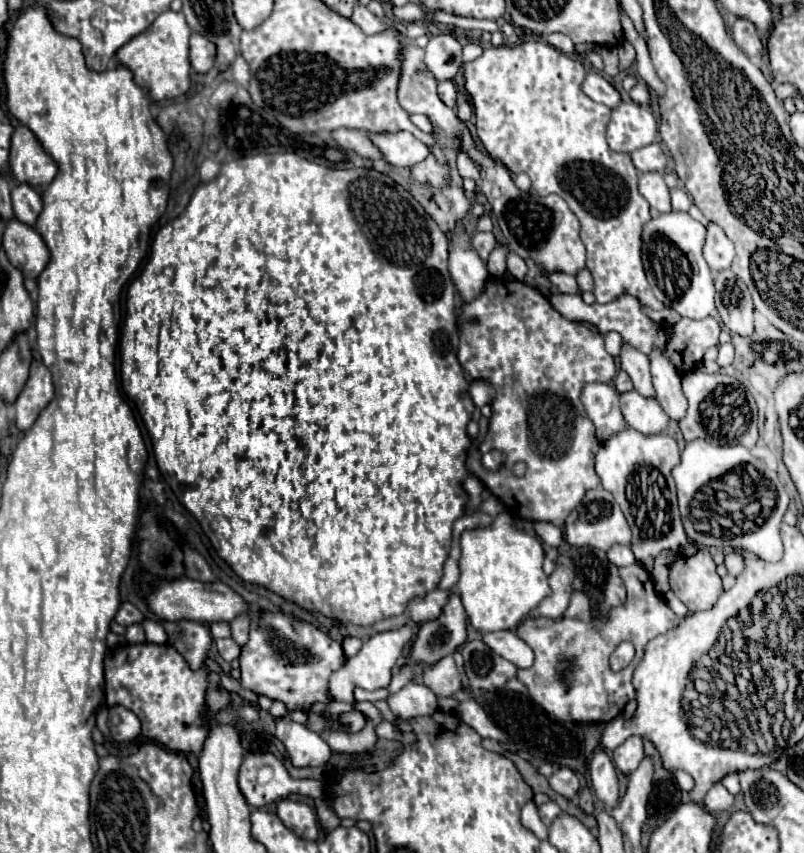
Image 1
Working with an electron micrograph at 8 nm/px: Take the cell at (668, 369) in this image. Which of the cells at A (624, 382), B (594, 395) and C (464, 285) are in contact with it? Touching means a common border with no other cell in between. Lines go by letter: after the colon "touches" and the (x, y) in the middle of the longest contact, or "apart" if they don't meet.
A: apart
B: apart
C: apart

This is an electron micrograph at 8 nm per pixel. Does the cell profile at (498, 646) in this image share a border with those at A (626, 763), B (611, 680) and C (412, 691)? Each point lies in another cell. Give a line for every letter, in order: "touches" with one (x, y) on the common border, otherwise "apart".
A: apart
B: touches (529, 648)
C: apart

